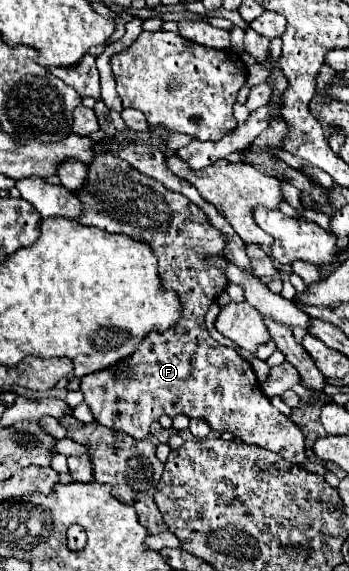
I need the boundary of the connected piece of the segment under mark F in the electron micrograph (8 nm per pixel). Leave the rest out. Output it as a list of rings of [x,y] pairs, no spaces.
[[[110,152],[98,154],[88,162],[86,182],[78,190],[74,190],[74,194],[84,204],[84,212],[78,218],[78,224],[96,226],[106,232],[124,232],[128,238],[148,244],[158,258],[158,276],[162,280],[160,288],[174,290],[182,304],[182,318],[172,328],[168,328],[166,332],[148,332],[148,336],[140,342],[138,350],[132,356],[122,358],[110,368],[92,372],[80,380],[84,402],[88,404],[94,420],[106,428],[122,430],[132,438],[146,438],[150,434],[150,424],[158,420],[162,414],[168,414],[170,418],[174,418],[176,414],[184,414],[188,418],[204,420],[216,432],[232,432],[246,444],[254,444],[270,452],[276,452],[284,460],[298,464],[310,472],[318,472],[318,474],[328,472],[324,466],[314,464],[306,458],[304,436],[300,428],[288,416],[278,412],[270,404],[270,400],[260,392],[260,384],[252,366],[244,358],[240,358],[234,348],[218,344],[206,330],[204,314],[208,306],[218,298],[218,294],[224,292],[228,286],[224,268],[212,266],[208,258],[224,254],[226,234],[216,230],[210,224],[208,216],[186,196],[166,190],[160,182],[138,172],[126,160]]]

